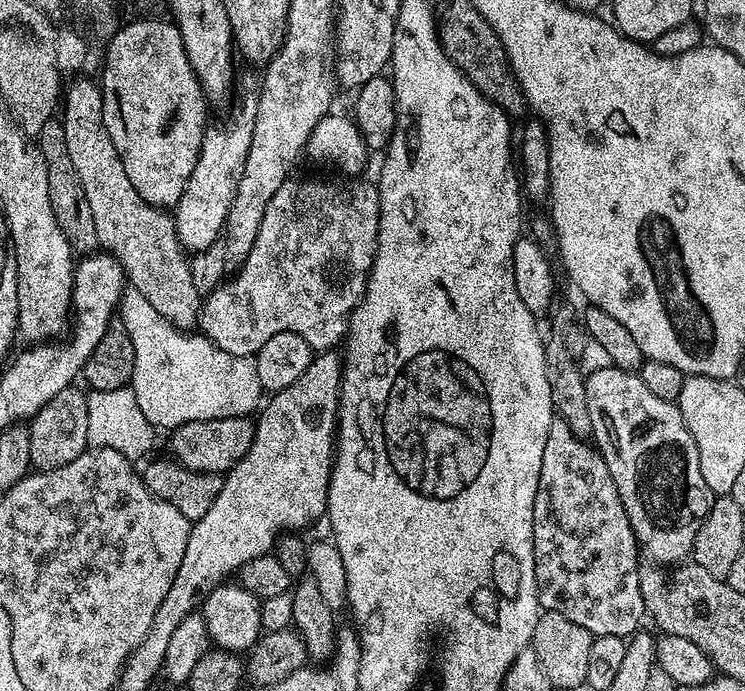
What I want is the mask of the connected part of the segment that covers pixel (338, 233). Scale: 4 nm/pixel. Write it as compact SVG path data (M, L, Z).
M290 178L282 186L278 186L278 194L270 198L270 206L266 206L266 214L262 214L262 226L258 226L258 238L254 241L254 248L250 250L243 266L235 273L236 281L229 288L227 286L218 287L203 297L200 306L199 331L210 343L217 344L222 350L226 350L226 354L255 357L260 348L266 346L270 338L274 338L274 334L283 332L298 334L317 353L335 349L345 339L348 331L348 317L364 298L368 275L376 257L376 239L380 229L380 194L377 185L367 184L366 181L360 180L364 178L348 178L345 179L348 180L345 184L319 184L316 180L296 179Z

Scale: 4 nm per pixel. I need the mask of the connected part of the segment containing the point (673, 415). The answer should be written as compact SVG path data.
M615 366L603 368L602 370L589 371L585 379L585 390L586 399L589 403L590 421L593 427L590 435L591 439L594 441L595 447L598 449L600 455L603 456L606 466L614 478L614 486L618 486L620 501L626 510L626 518L630 518L630 526L636 535L637 545L643 549L649 561L661 566L672 566L677 562L683 561L691 553L692 543L698 534L698 526L702 526L702 522L710 510L714 493L710 490L710 486L706 486L706 481L702 478L702 466L698 462L698 446L694 442L694 438L682 418L679 403L667 400L666 398L658 398L642 383L642 378L639 374L627 372Z

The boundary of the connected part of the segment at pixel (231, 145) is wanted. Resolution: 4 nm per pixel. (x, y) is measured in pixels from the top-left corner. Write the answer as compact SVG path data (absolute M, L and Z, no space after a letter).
M255 91L244 92L240 101L232 108L232 113L225 120L216 120L207 125L200 143L198 162L194 162L194 170L186 182L186 190L182 190L182 198L176 203L174 219L178 238L185 253L205 252L211 244L221 239L226 222L226 214L230 214L230 202L234 202L234 194L238 194L238 178L242 178L242 166L246 166L246 154L250 150L250 138L254 138L254 118L258 114L258 95Z

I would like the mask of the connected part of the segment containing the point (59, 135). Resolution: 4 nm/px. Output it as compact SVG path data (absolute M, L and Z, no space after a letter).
M53 118L42 126L38 134L38 143L42 158L46 158L48 181L50 182L50 206L62 234L71 242L73 249L80 254L91 254L97 251L100 239L94 230L94 214L90 214L90 202L86 202L86 192L82 190L82 178L70 162L70 150L66 150L66 130L59 119Z

